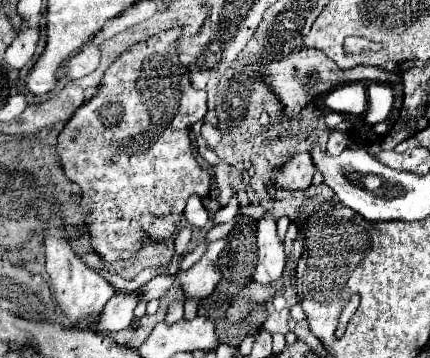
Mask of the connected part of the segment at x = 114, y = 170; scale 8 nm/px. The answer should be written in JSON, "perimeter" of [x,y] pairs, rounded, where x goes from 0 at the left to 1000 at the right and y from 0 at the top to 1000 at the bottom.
{"perimeter":[[[395,81],[395,87],[377,87],[358,103],[349,103],[344,115],[330,115],[312,131],[302,131],[298,142],[288,142],[247,198],[242,221],[237,221],[237,237],[233,237],[233,260],[223,271],[214,271],[209,282],[200,282],[177,316],[172,327],[149,349],[144,372],[135,377],[135,399],[130,399],[130,427],[135,427],[135,450],[149,472],[149,483],[158,489],[163,506],[181,511],[186,517],[186,545],[191,545],[191,567],[186,567],[186,589],[195,601],[195,623],[205,628],[209,640],[209,656],[214,656],[214,690],[223,696],[223,707],[247,723],[251,735],[265,735],[274,723],[302,723],[316,701],[326,701],[335,690],[340,673],[353,673],[353,679],[381,679],[391,668],[400,668],[400,656],[414,645],[419,623],[423,623],[423,589],[433,578],[433,561],[447,550],[447,545],[460,545],[465,556],[479,556],[488,545],[488,483],[484,472],[470,472],[470,461],[456,450],[456,439],[447,433],[447,394],[442,394],[442,355],[474,332],[479,321],[479,260],[474,254],[460,254],[447,243],[442,232],[442,215],[437,215],[437,193],[423,193],[419,170],[414,170],[414,154],[405,142],[405,131],[391,131],[391,126],[405,126],[405,115],[414,109],[419,98],[419,81]]]}

